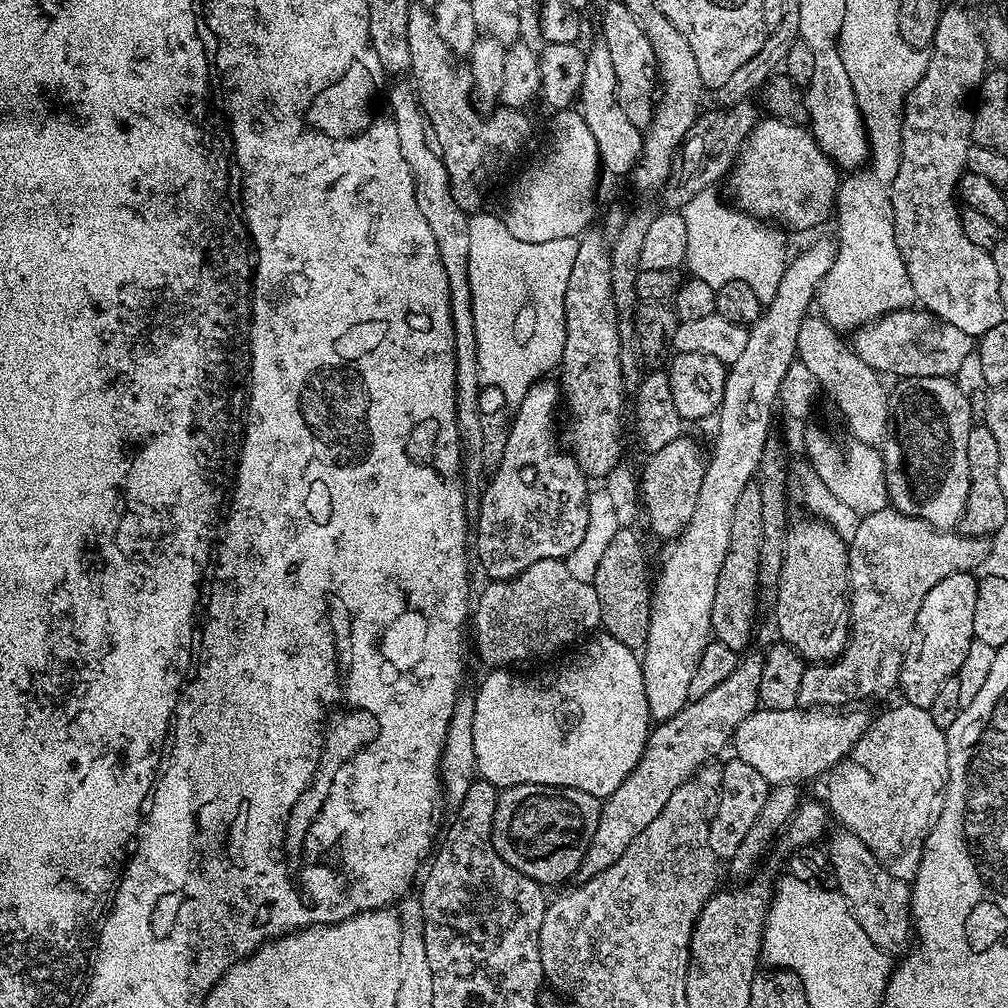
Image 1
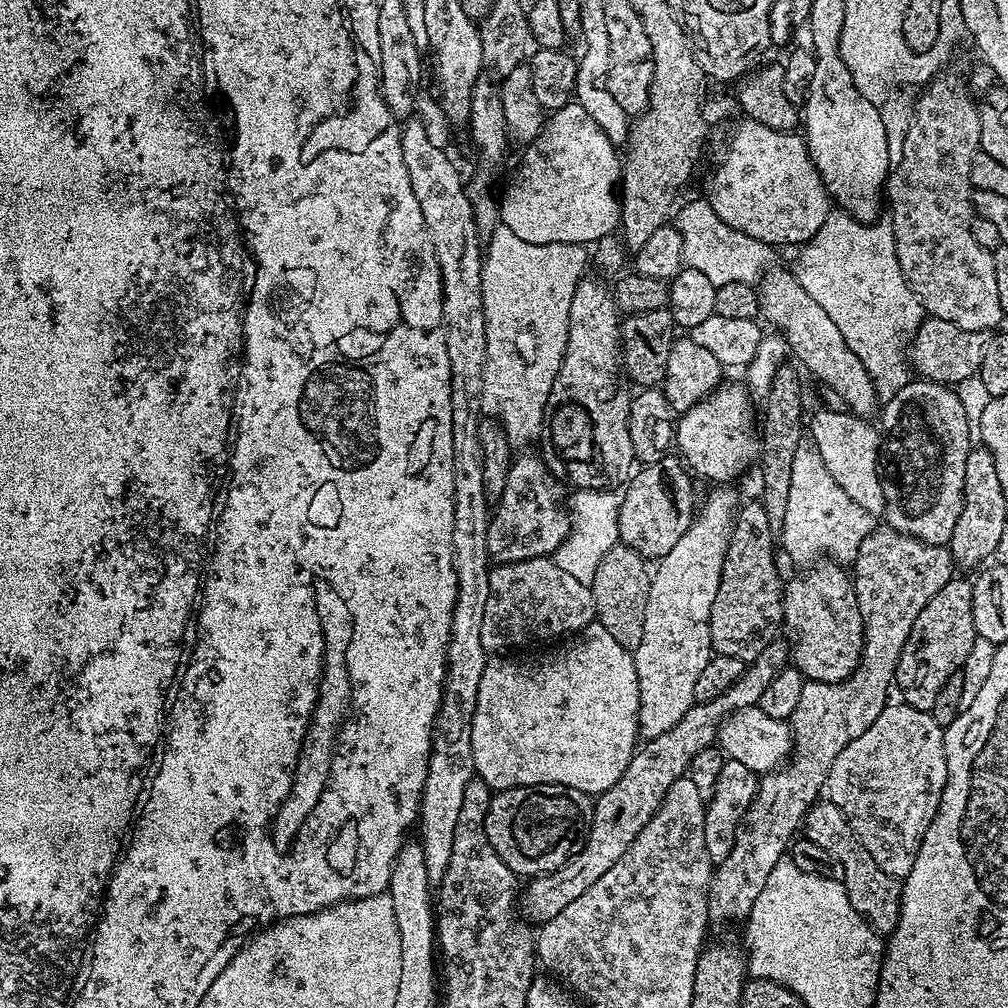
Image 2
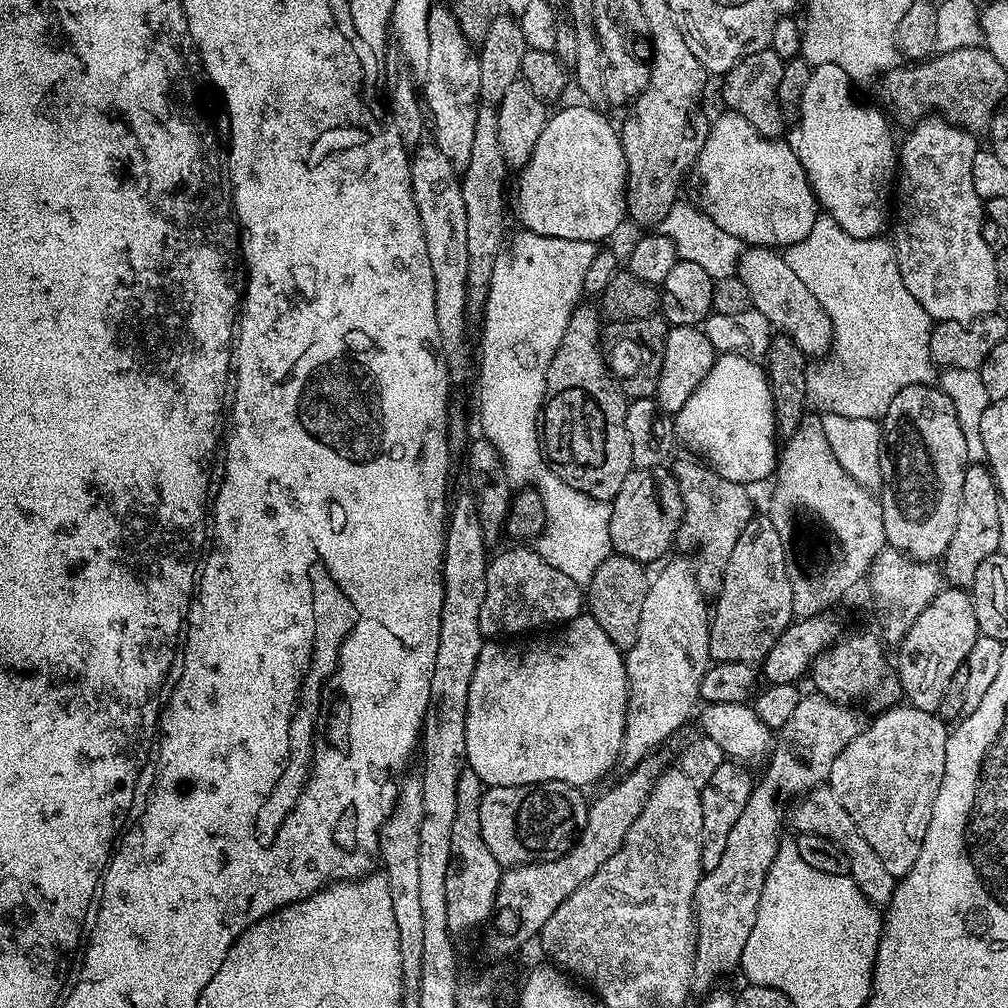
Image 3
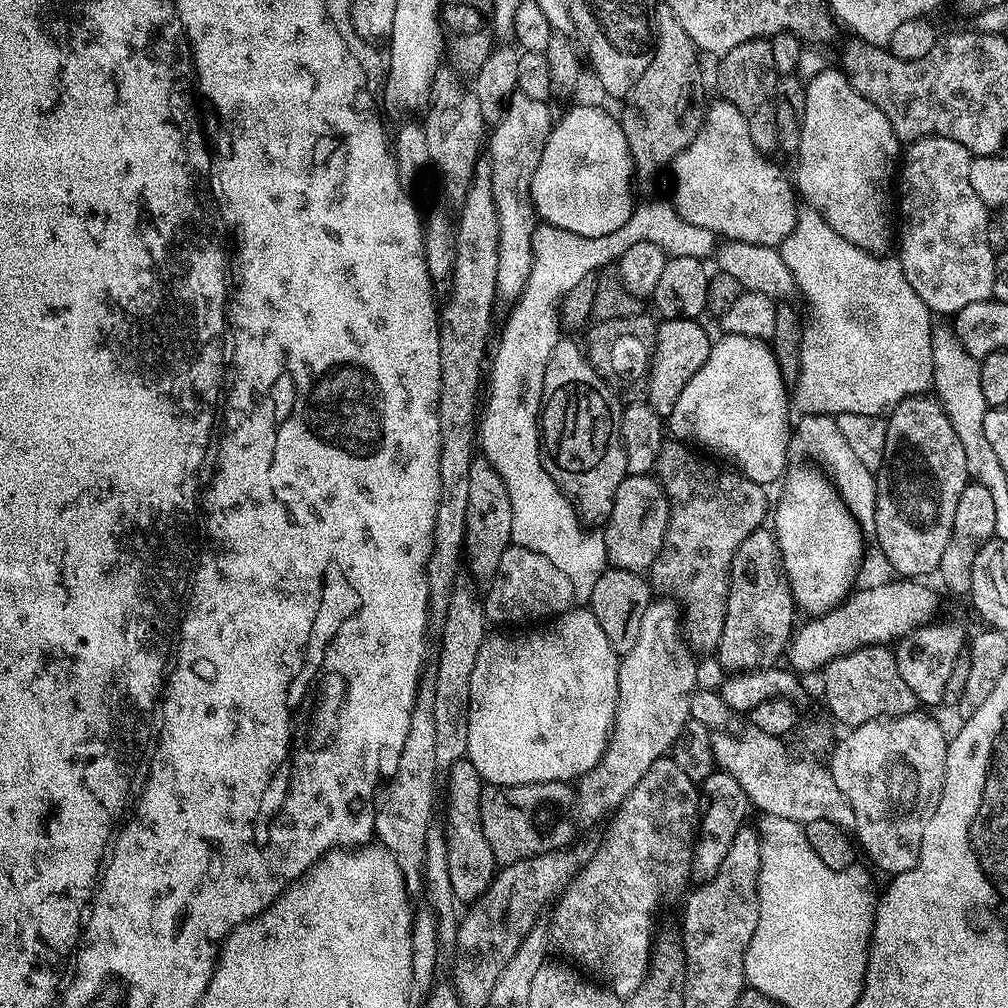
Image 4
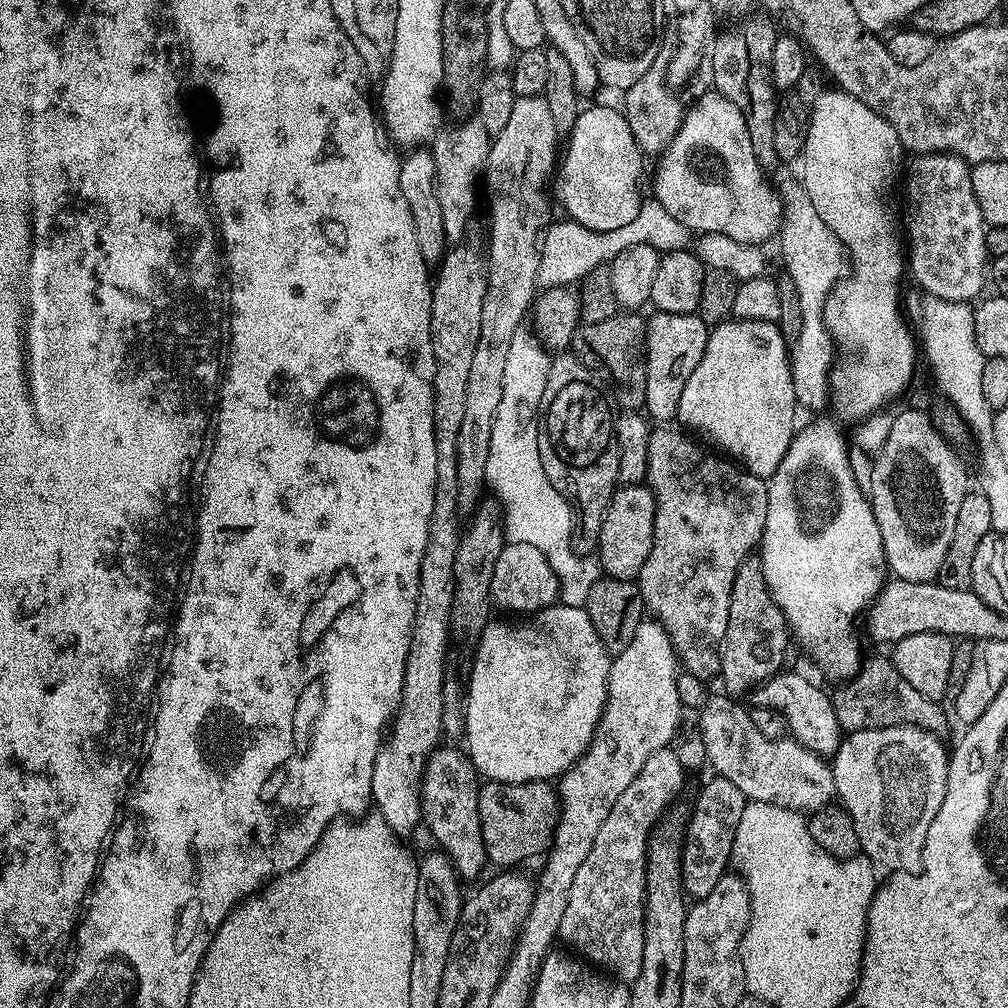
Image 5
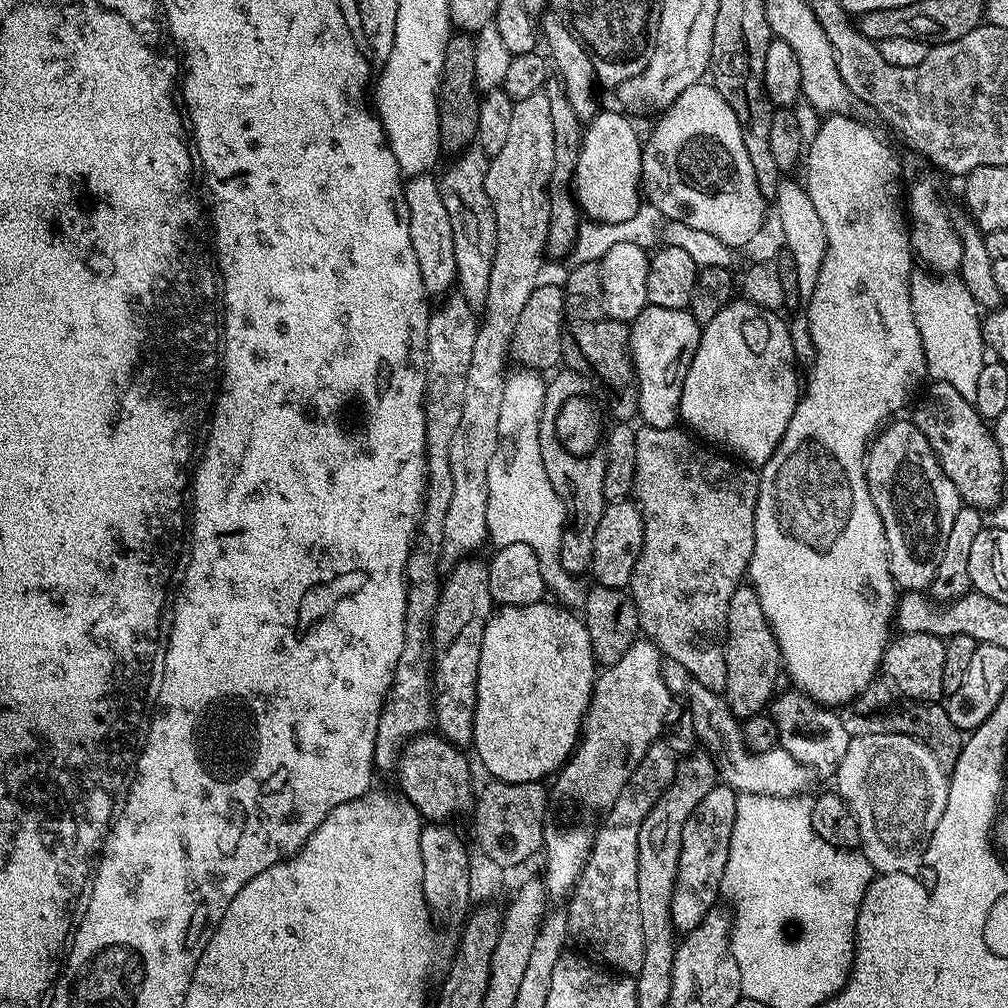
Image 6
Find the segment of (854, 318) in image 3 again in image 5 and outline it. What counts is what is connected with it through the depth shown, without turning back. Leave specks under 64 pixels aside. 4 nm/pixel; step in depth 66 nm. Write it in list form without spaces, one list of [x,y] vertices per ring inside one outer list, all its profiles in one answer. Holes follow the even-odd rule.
[[[783,193],[784,208],[778,233],[778,247],[783,269],[790,274],[796,285],[801,305],[802,329],[789,349],[791,382],[794,383],[796,403],[801,409],[820,410],[830,400],[831,370],[836,360],[836,345],[824,325],[825,300],[832,289],[847,276],[850,268],[847,252],[840,239],[817,217],[808,196]]]

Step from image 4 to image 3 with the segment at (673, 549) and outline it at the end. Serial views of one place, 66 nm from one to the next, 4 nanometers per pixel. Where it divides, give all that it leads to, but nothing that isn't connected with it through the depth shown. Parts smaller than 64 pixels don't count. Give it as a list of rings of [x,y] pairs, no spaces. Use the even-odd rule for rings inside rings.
[[[696,458],[688,459],[692,460],[680,460],[676,465],[671,465],[670,468],[672,475],[675,476],[676,481],[678,482],[678,490],[682,494],[682,506],[684,507],[684,517],[682,518],[682,522],[680,523],[678,540],[679,543],[684,543],[688,548],[700,548],[700,564],[698,560],[698,579],[701,585],[708,586],[708,584],[712,584],[712,586],[716,586],[719,585],[720,579],[724,577],[724,567],[726,566],[726,562],[730,558],[730,550],[734,550],[734,542],[738,542],[738,534],[742,534],[742,530],[746,530],[746,522],[750,522],[750,518],[754,514],[754,508],[752,508],[752,496],[750,493],[748,493],[751,491],[749,491],[749,489],[743,484],[739,484],[738,482],[730,482],[726,478],[722,478],[707,463],[701,462]]]

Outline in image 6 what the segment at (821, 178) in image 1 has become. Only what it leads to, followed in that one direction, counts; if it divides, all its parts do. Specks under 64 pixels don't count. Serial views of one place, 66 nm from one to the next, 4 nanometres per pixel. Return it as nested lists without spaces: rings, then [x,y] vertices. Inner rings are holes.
[[[701,82],[690,86],[686,90],[682,90],[682,94],[678,94],[678,98],[663,113],[664,116],[657,122],[652,133],[646,136],[642,144],[642,170],[640,178],[642,181],[642,192],[646,197],[647,203],[652,204],[664,215],[665,221],[677,220],[684,222],[687,226],[692,226],[697,230],[706,230],[709,234],[714,234],[715,238],[725,244],[731,250],[740,250],[745,244],[750,242],[750,238],[758,232],[759,228],[765,222],[766,197],[758,190],[758,178],[754,178],[754,166],[750,163],[750,154],[746,154],[746,142],[742,142],[742,134],[744,128],[738,122],[738,114],[734,114],[734,110],[730,110],[730,102],[726,102],[726,98],[722,98],[722,94],[718,94],[718,90],[708,82]]]

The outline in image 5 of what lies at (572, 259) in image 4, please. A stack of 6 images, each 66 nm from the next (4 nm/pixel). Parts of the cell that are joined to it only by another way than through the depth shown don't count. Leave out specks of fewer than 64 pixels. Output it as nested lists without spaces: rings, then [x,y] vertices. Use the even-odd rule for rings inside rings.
[[[648,198],[641,203],[640,213],[634,222],[622,226],[619,230],[590,230],[578,222],[567,218],[549,223],[540,242],[540,265],[538,266],[538,284],[541,289],[553,288],[559,284],[575,285],[584,279],[587,272],[607,265],[618,254],[634,246],[654,246],[658,253],[679,252],[690,244],[690,233],[678,218],[673,218],[655,198]],[[519,330],[510,342],[510,350],[506,350],[506,370],[502,373],[502,400],[498,402],[498,414],[494,414],[494,428],[490,438],[490,458],[486,458],[487,487],[492,488],[501,513],[504,526],[504,539],[508,542],[530,542],[530,546],[542,550],[542,554],[550,562],[554,574],[560,583],[559,603],[566,606],[584,607],[586,598],[590,598],[590,586],[602,578],[599,559],[592,554],[577,552],[572,546],[572,508],[550,486],[550,478],[546,478],[546,470],[542,470],[542,458],[538,454],[538,426],[536,421],[540,415],[542,390],[546,390],[546,378],[550,363],[549,353],[531,331]]]

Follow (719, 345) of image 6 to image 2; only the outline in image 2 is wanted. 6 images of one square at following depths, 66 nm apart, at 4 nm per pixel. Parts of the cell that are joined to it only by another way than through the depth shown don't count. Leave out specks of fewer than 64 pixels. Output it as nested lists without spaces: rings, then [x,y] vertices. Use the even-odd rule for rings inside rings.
[[[724,382],[711,396],[707,396],[705,400],[698,402],[690,410],[679,413],[676,422],[675,447],[678,452],[680,448],[679,455],[682,457],[683,463],[697,477],[705,476],[708,480],[716,480],[712,482],[732,482],[732,479],[743,468],[757,463],[758,453],[761,451],[761,441],[758,439],[757,429],[752,429],[752,403],[754,403],[753,397],[743,383],[728,384],[728,382]]]

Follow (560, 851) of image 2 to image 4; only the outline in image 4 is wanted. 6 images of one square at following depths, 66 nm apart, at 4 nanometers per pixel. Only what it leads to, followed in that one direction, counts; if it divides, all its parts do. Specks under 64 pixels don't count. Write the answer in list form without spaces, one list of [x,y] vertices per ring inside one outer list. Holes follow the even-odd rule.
[[[571,783],[488,784],[480,799],[482,834],[490,842],[497,865],[513,864],[526,858],[561,851],[573,843],[577,817],[574,815],[574,788]]]

